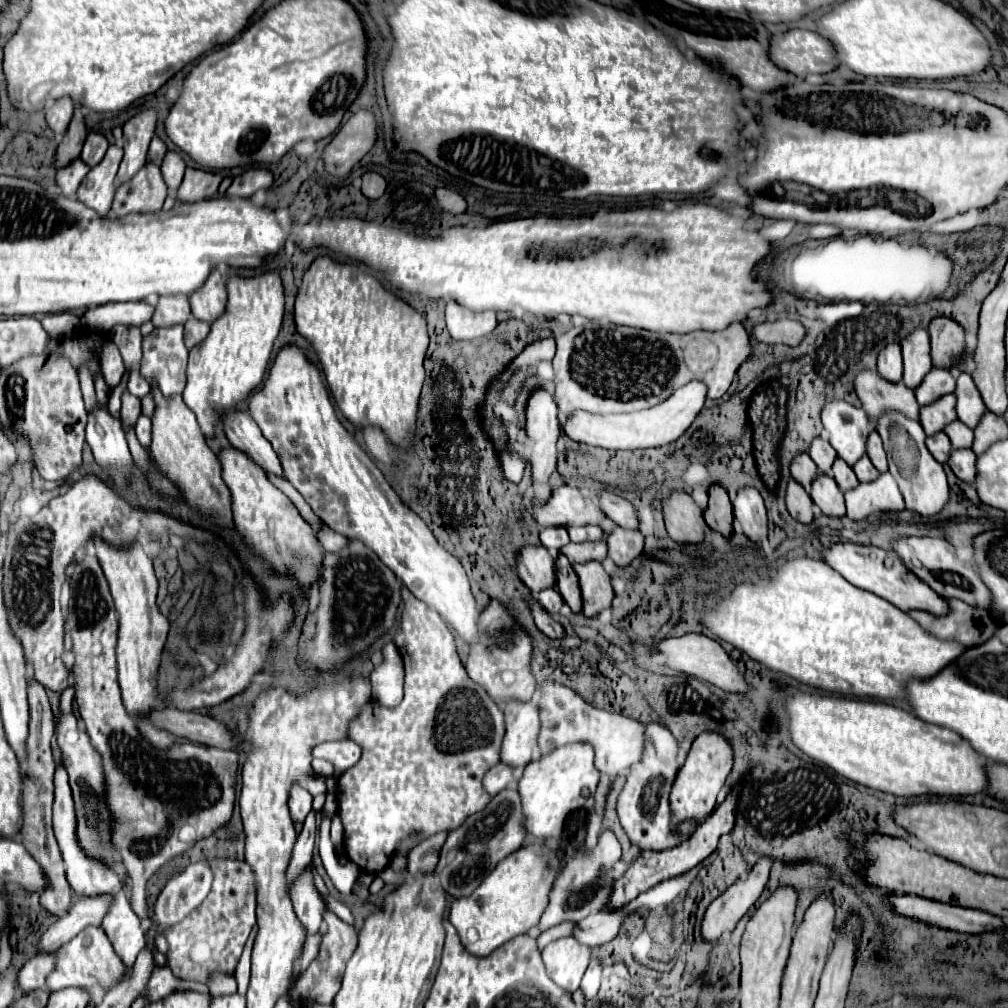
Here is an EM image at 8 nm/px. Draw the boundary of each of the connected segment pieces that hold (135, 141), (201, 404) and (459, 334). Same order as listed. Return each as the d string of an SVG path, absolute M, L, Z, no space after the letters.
M144 109L124 123L124 159L120 163L118 181L124 183L146 163L150 139L156 129L156 109Z
M268 271L264 275L254 277L238 277L238 275L228 277L228 307L224 315L220 315L220 319L216 319L216 323L210 325L210 333L204 339L204 343L200 343L200 347L194 347L188 357L188 371L186 371L188 385L184 389L184 403L196 413L204 435L214 433L218 413L236 407L240 401L248 399L248 395L254 389L262 385L272 345L282 325L282 315L284 315L284 287L278 271Z
M456 301L446 305L446 325L454 339L478 339L488 335L496 325L494 311L468 311Z

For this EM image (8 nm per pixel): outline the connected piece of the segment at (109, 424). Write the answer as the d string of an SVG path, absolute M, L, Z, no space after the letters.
M96 401L94 409L88 413L86 441L92 447L96 461L112 477L114 485L124 489L132 467L132 455L128 451L122 421L114 417L100 401Z

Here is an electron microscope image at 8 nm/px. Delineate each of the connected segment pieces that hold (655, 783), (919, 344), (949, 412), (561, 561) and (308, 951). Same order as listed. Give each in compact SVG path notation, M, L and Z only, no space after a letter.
M648 723L646 743L648 745L642 761L630 767L630 775L626 777L626 783L616 801L616 811L618 811L620 825L628 835L628 839L632 841L632 845L640 847L642 851L644 849L664 851L684 841L672 835L672 811L668 807L668 795L672 791L672 783L680 769L678 741L666 727L658 723Z
M916 329L910 337L902 341L902 357L904 357L904 385L908 389L914 389L922 383L924 375L932 369L930 359L930 339L924 329Z
M944 395L932 405L920 407L920 421L926 431L926 435L934 435L944 431L944 427L952 421L956 421L956 395Z
M558 555L558 559L556 559L556 583L558 583L556 587L558 587L560 595L564 597L564 601L568 603L568 607L574 613L580 613L582 611L582 597L580 597L578 575L564 555Z
M322 931L306 937L304 947L302 947L302 955L300 955L300 959L296 959L296 971L292 973L292 983L296 983L300 971L304 971L304 967L308 967L312 963L312 959L316 959L318 949L320 949L320 935L322 935Z

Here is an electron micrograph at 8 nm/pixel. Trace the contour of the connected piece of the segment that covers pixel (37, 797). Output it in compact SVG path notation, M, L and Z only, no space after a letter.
M28 681L28 703L30 703L30 725L28 725L28 767L24 767L24 791L22 791L22 805L24 805L24 827L20 841L28 849L28 853L42 865L46 871L52 887L40 895L40 905L50 911L52 915L60 917L70 907L70 885L64 875L64 861L52 831L52 801L54 801L54 757L52 757L52 735L54 735L54 713L50 709L46 691L36 683Z

